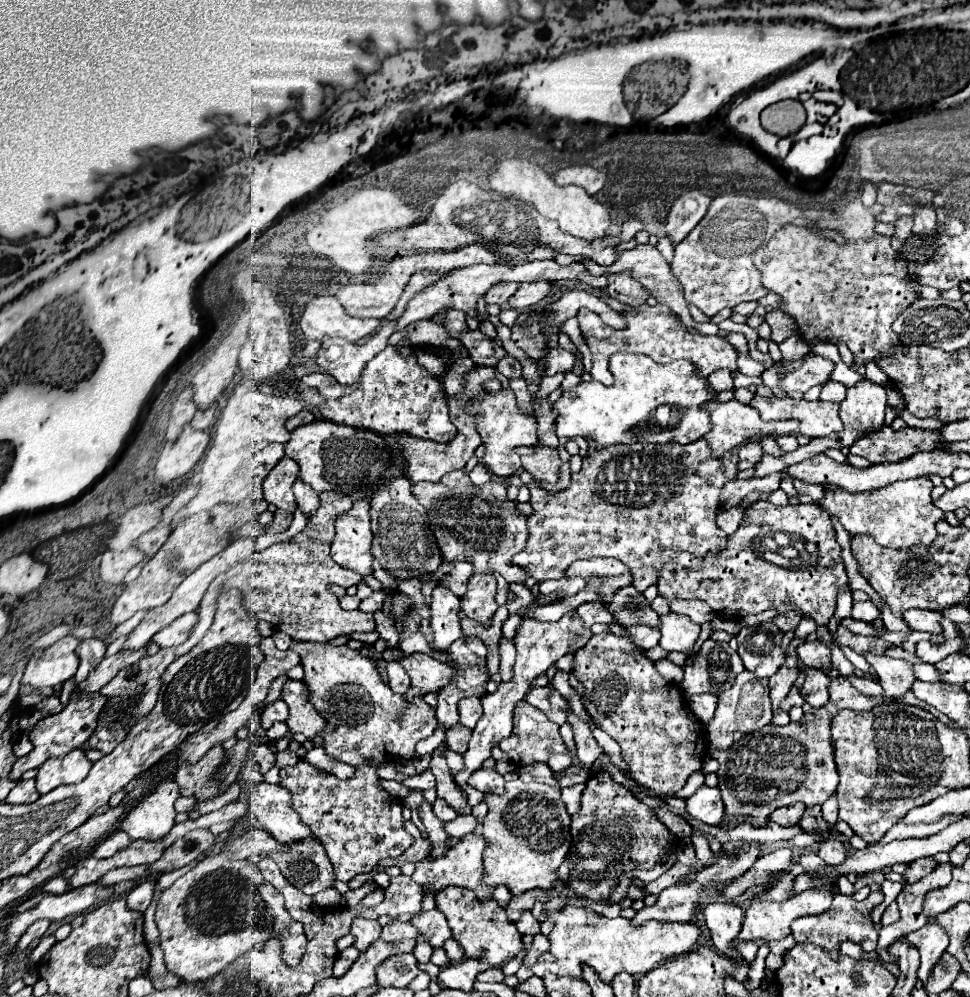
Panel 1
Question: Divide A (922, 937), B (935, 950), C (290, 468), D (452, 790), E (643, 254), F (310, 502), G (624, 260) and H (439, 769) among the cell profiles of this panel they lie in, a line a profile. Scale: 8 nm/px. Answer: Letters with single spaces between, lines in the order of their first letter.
A B
C
D H
E G
F

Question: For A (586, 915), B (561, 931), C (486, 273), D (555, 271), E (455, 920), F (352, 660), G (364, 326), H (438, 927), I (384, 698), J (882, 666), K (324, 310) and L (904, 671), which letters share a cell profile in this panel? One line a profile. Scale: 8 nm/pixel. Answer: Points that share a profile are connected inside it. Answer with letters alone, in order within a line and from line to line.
A B
C D
E
F I
G K
H
J L

